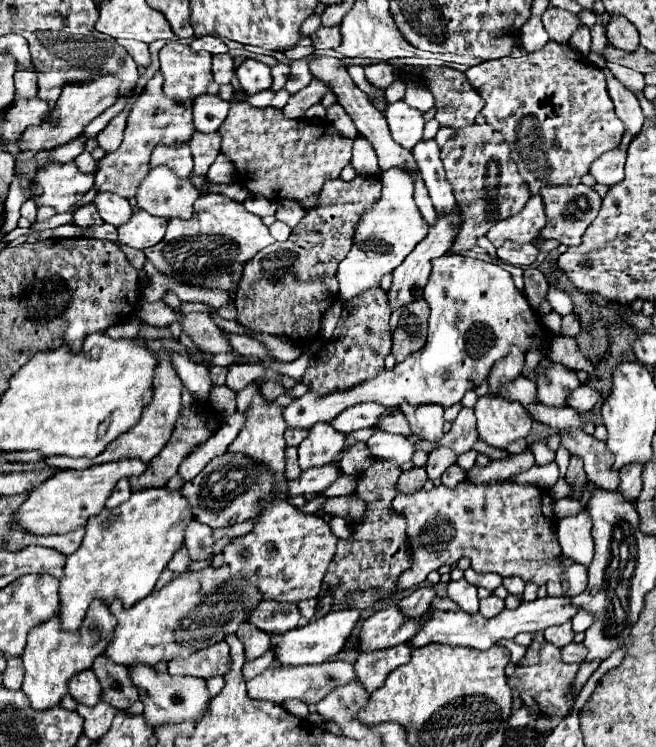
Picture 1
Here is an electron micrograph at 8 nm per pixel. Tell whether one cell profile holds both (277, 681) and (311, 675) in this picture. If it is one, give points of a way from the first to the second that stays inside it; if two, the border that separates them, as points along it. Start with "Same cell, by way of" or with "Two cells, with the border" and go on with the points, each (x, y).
Same cell, by way of (294, 676)

